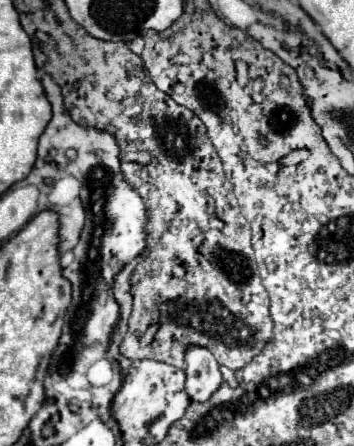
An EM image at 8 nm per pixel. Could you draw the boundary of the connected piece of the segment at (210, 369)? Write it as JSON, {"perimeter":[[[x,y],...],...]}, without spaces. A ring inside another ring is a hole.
{"perimeter":[[[188,344],[184,350],[186,362],[186,392],[192,400],[204,402],[222,384],[220,364],[204,346]]]}

